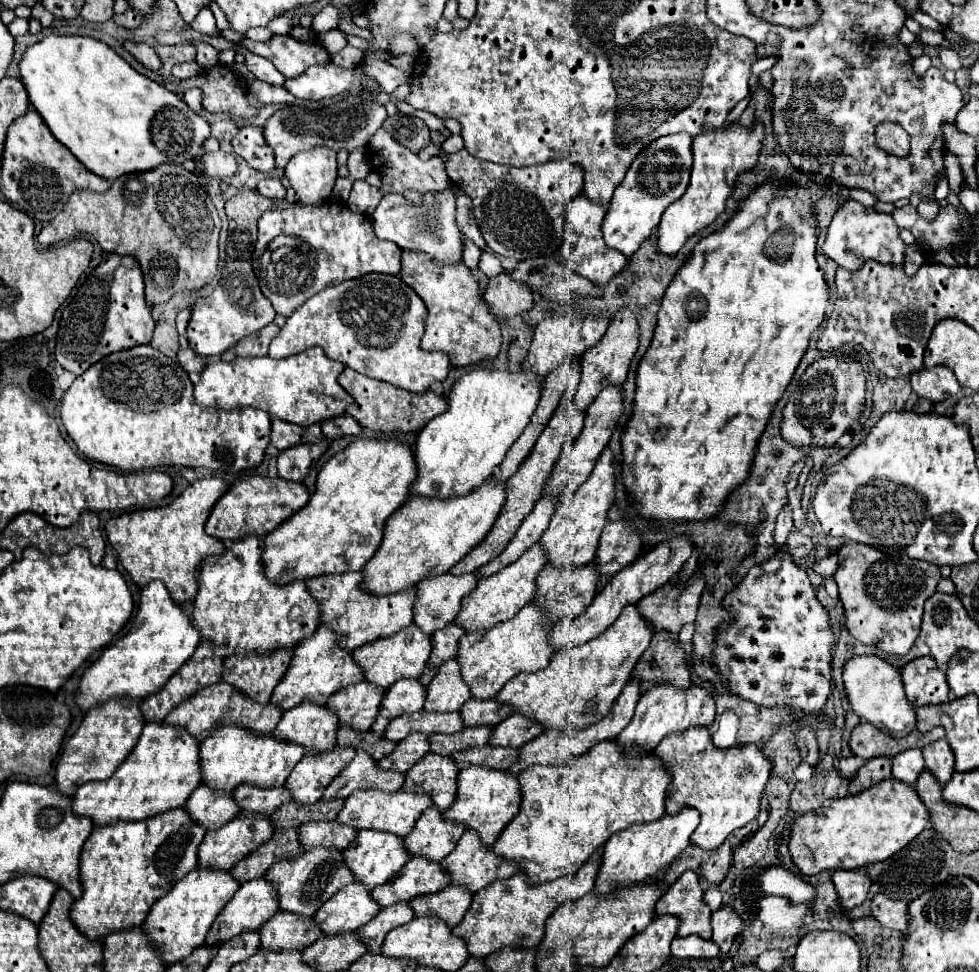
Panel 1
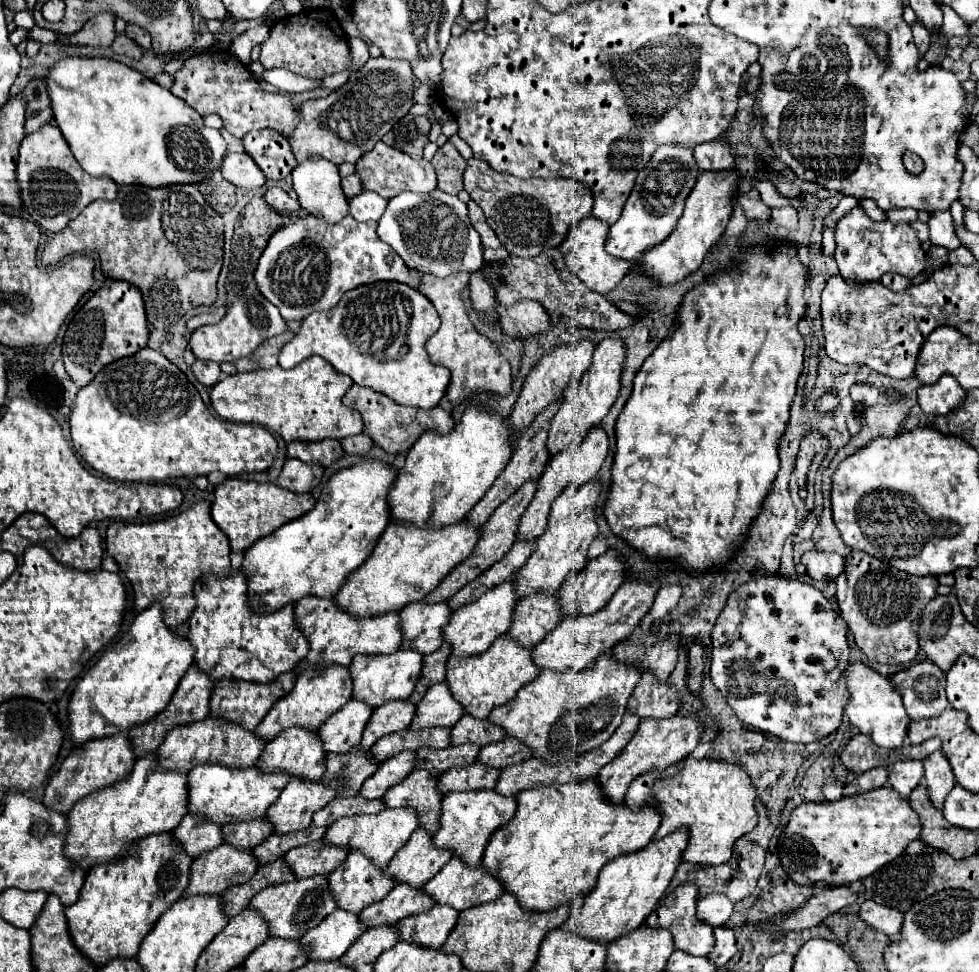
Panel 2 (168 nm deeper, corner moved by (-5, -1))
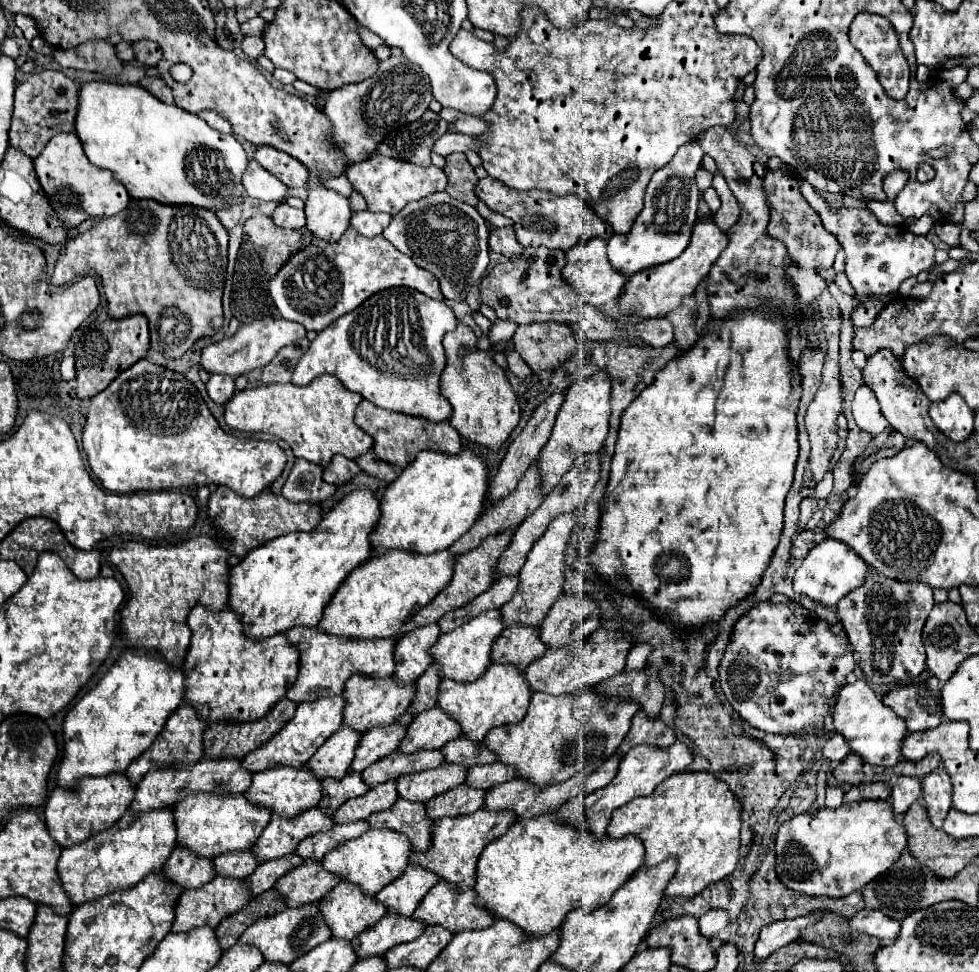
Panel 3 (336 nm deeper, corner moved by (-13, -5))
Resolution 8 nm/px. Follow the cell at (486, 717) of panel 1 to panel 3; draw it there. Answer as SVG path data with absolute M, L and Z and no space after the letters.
M459 736L457 740L451 740L445 748L441 748L445 754L445 762L459 764L465 768L471 768L475 764L491 764L497 760L497 756L485 748L483 742L471 742L465 736Z

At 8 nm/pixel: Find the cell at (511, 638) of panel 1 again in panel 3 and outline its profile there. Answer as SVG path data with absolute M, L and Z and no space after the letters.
M491 664L487 672L473 684L459 684L453 680L441 680L437 706L461 726L463 736L469 740L483 740L491 728L515 724L527 714L531 700L529 684L525 682L521 670L507 664Z

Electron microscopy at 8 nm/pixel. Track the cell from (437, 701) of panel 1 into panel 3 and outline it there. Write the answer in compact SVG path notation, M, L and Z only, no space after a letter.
M431 708L423 714L419 714L409 726L407 734L399 744L399 752L403 754L415 754L419 750L439 750L447 742L461 736L459 724L451 720L443 710Z

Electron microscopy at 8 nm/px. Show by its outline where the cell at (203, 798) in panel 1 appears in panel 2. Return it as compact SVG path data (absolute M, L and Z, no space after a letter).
M187 814L181 820L181 824L173 830L173 836L181 842L181 846L191 858L197 858L203 852L223 844L221 826L209 822L205 816L195 816L195 814Z

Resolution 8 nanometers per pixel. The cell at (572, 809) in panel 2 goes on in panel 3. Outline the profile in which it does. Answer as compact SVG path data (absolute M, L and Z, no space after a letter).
M545 814L531 820L517 820L503 838L491 842L483 850L473 888L479 892L479 900L495 912L495 918L505 918L525 934L539 938L557 930L567 912L575 908L583 908L585 912L601 908L637 872L637 868L643 866L643 856L645 848L637 836L625 836L621 840L611 840L609 836L595 838L575 826L555 822L555 814Z

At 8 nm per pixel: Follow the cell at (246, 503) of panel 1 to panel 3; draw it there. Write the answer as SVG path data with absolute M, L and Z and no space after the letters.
M217 486L211 492L209 498L209 516L213 518L215 526L219 528L219 536L227 540L225 544L229 554L235 554L237 558L243 558L253 548L291 534L291 532L311 532L321 522L321 508L319 504L307 504L307 502L289 502L281 494L275 496L273 492L265 490L255 498L239 498L233 490L227 486Z

